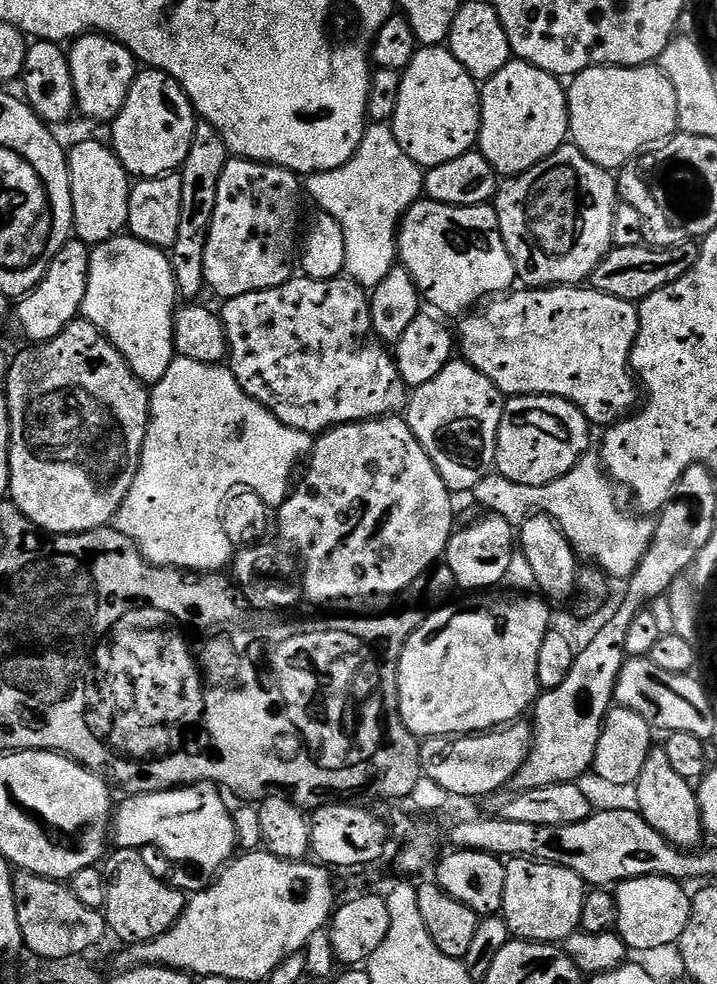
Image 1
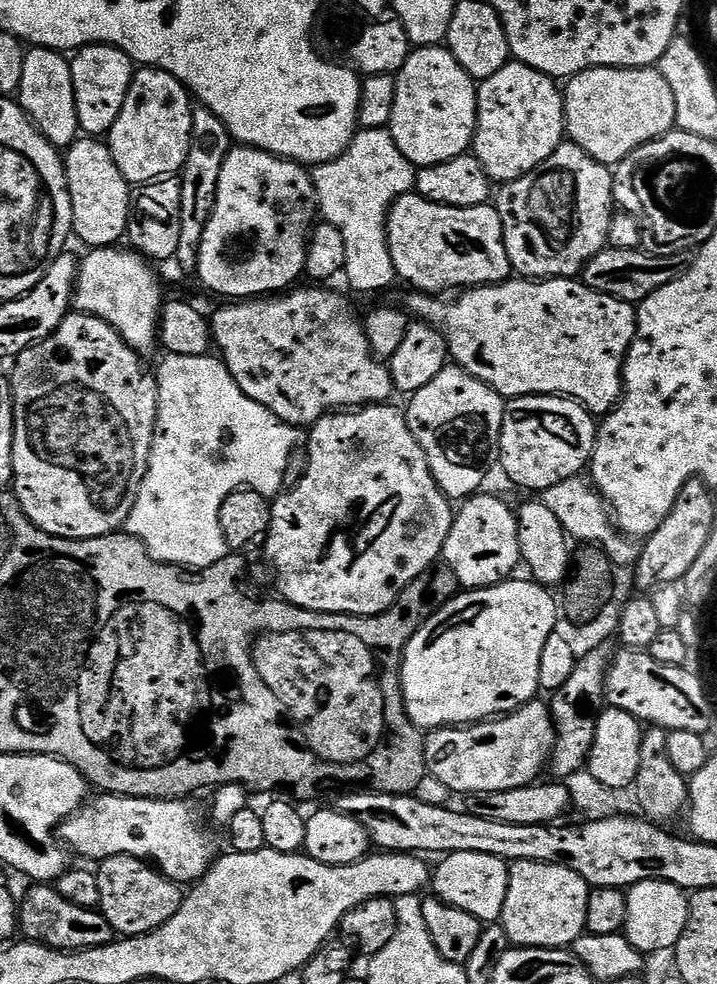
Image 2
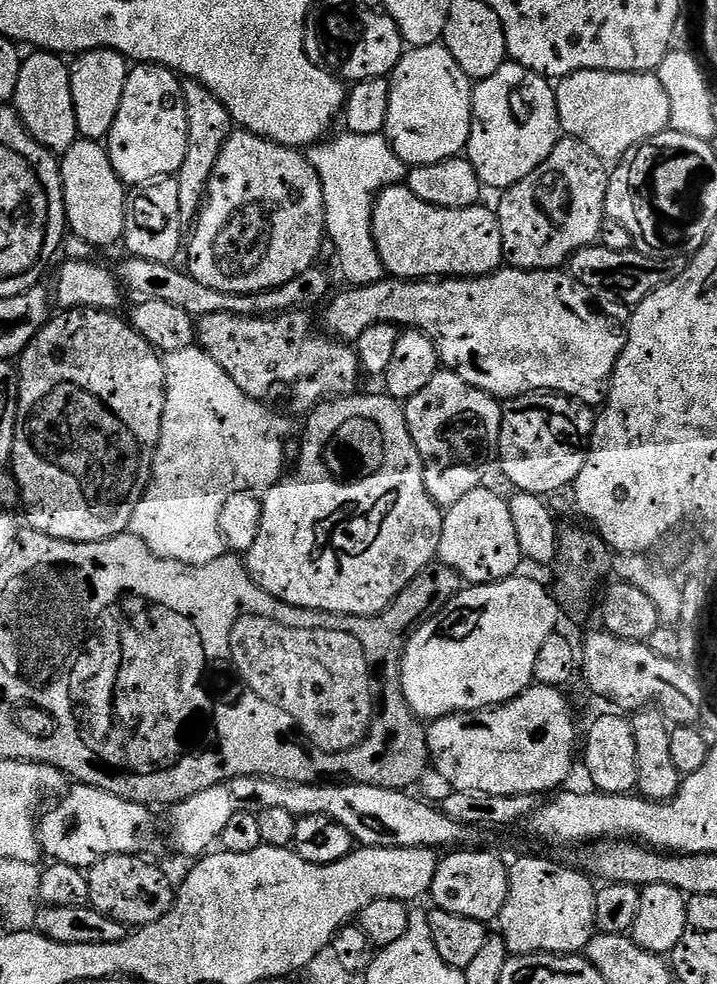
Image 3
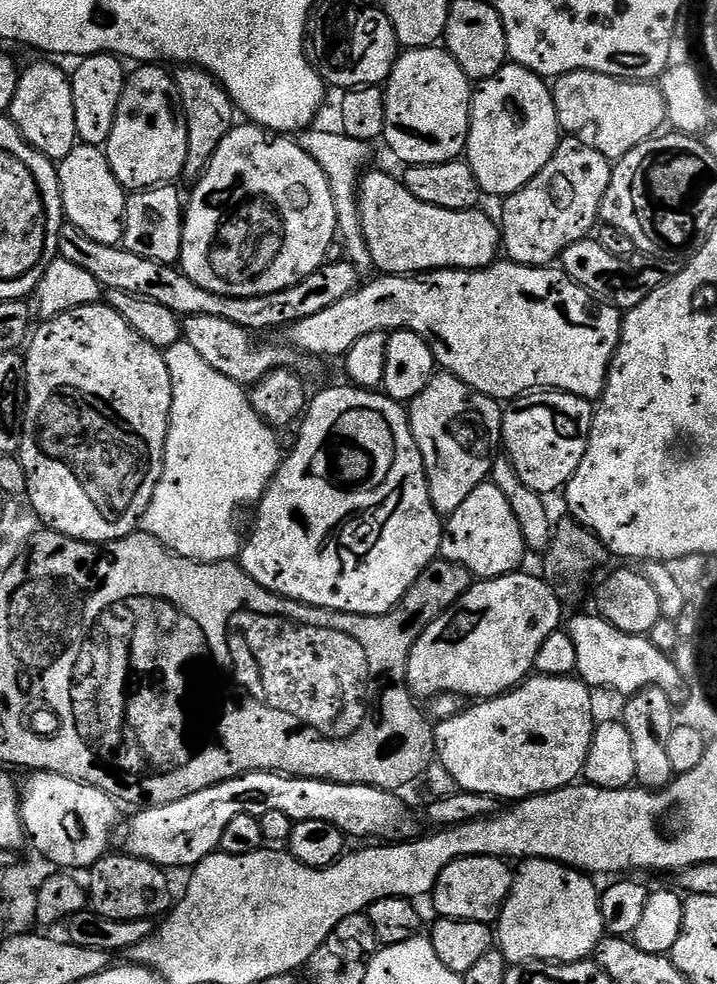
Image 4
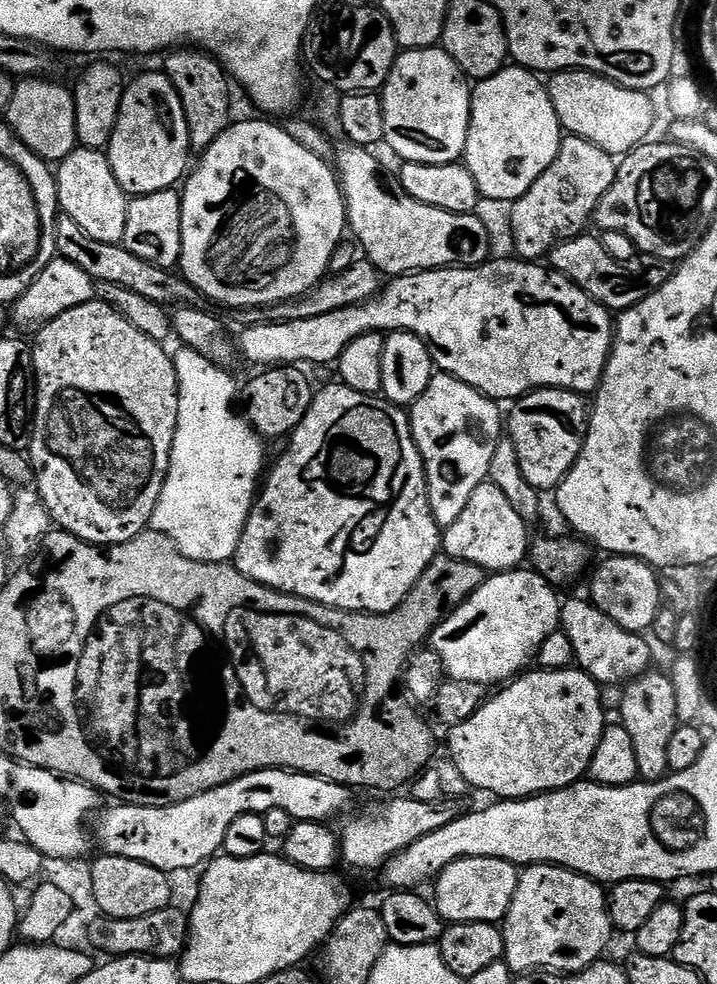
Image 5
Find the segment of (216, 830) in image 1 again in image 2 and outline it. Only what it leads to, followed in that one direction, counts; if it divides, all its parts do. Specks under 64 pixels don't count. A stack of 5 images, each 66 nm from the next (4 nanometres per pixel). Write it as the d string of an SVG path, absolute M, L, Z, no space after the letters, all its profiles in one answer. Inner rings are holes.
M111 794L97 797L97 800L92 798L85 802L58 829L59 839L73 853L76 851L93 862L111 856L133 856L151 862L177 882L199 882L217 859L212 836L200 825L200 816L187 799L143 800Z

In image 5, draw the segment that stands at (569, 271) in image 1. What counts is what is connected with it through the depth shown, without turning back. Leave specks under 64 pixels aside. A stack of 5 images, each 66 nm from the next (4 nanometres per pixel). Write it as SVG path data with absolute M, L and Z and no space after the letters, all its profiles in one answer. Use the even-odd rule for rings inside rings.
M565 135L560 142L558 158L546 166L546 174L542 174L542 178L511 205L515 255L521 260L536 262L547 257L562 242L581 235L595 217L602 194L610 190L617 167L617 157L594 146L594 142Z

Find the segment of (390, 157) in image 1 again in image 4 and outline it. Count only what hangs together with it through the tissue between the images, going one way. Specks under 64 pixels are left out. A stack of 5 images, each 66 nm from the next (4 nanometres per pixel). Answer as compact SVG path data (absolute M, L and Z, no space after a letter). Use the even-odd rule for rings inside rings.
M309 127L307 130L299 133L298 143L318 166L322 166L322 174L326 174L326 182L330 182L330 194L334 194L334 210L336 211L336 227L338 229L339 239L344 240L344 252L349 264L356 267L356 271L361 274L367 274L373 271L374 265L370 256L370 250L366 246L366 238L362 230L362 218L360 217L360 182L362 173L369 167L368 148L369 141L355 140L344 135L339 130L327 132L324 128Z

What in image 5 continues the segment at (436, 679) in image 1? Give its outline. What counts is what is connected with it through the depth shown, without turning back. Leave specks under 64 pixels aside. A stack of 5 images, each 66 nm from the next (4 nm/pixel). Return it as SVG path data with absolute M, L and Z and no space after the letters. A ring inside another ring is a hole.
M509 570L489 575L466 602L448 614L448 617L432 631L430 645L436 651L440 664L449 672L453 681L462 683L503 685L519 677L533 663L536 652L550 634L560 628L561 597L556 597L557 589L543 580L534 570Z

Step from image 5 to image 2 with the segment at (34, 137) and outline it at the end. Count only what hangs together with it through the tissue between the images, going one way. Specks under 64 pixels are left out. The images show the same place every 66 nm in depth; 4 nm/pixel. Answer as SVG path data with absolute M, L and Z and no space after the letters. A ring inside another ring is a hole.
M29 47L22 62L22 82L18 103L32 119L38 131L58 150L67 149L76 143L80 127L78 110L74 102L74 78L69 57L52 48Z

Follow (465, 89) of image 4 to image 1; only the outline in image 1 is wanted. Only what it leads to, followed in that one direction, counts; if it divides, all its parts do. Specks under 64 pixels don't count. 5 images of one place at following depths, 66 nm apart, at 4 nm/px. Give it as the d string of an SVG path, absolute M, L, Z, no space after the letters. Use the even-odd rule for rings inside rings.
M446 46L417 47L414 58L404 67L400 81L402 90L398 90L398 110L394 110L394 118L390 121L394 138L398 138L398 146L414 158L414 162L427 170L442 162L450 162L462 154L473 151L477 147L480 135L480 94L477 81L454 58L452 51Z

